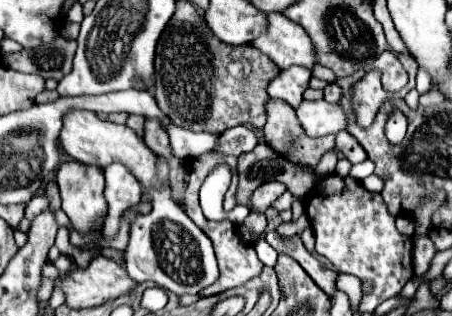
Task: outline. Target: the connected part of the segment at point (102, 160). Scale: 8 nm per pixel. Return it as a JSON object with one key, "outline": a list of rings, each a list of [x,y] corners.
{"outline":[[[71,111],[65,115],[63,121],[63,131],[59,137],[63,149],[67,155],[71,155],[73,159],[77,159],[79,163],[85,165],[97,165],[97,167],[107,167],[111,163],[121,163],[125,165],[135,179],[143,185],[143,187],[151,187],[151,189],[159,189],[159,179],[157,179],[157,155],[145,145],[145,141],[131,131],[127,125],[117,125],[117,123],[109,123],[109,121],[101,121],[95,113],[91,111]]]}

